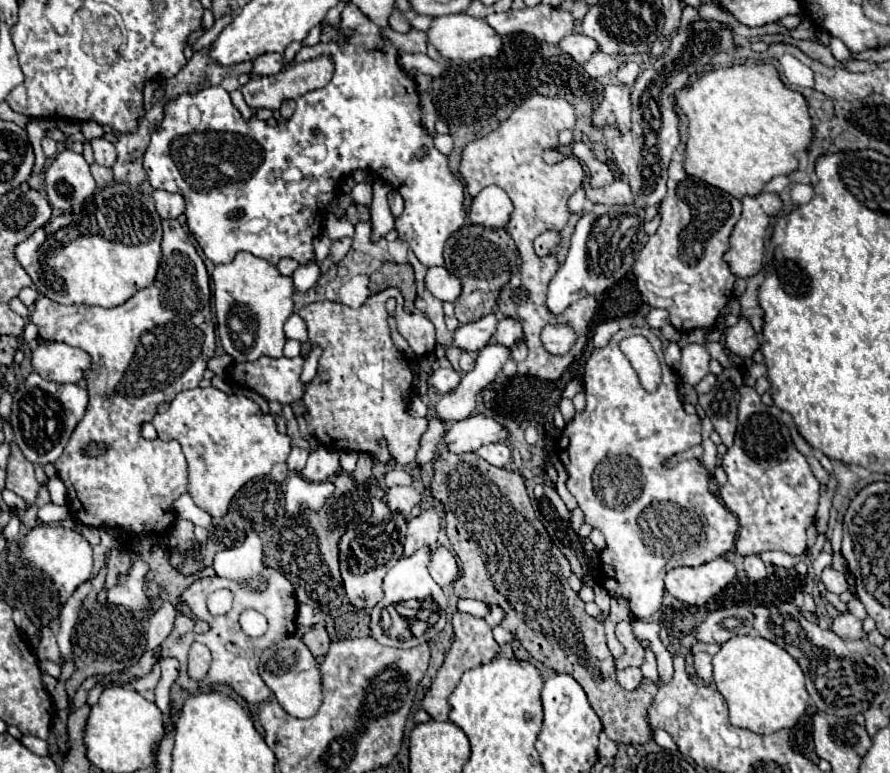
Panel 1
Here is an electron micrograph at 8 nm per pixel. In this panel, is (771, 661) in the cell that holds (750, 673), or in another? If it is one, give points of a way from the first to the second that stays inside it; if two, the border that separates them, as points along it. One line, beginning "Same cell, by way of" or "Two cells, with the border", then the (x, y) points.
Same cell, by way of (760, 664)

